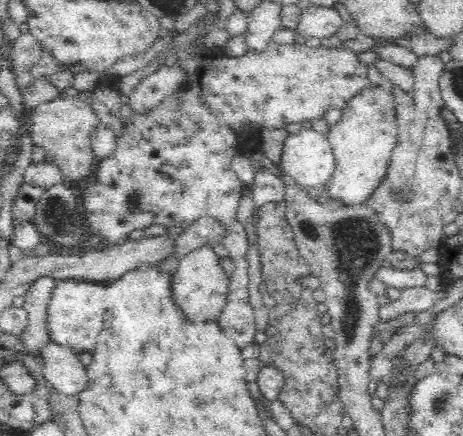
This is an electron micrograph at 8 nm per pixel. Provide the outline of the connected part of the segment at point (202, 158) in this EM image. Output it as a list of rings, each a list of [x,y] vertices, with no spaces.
[[[201,30],[200,36],[191,44],[191,48],[185,52],[179,52],[177,57],[179,61],[176,66],[181,67],[181,71],[185,73],[185,78],[183,81],[167,96],[163,98],[161,102],[157,104],[149,113],[145,115],[137,115],[133,111],[133,118],[131,122],[127,122],[124,125],[124,130],[121,132],[119,137],[115,136],[115,150],[111,154],[107,154],[107,158],[103,158],[99,163],[95,164],[93,174],[90,178],[84,181],[84,183],[79,184],[75,187],[79,191],[80,208],[83,212],[85,219],[85,228],[87,228],[87,236],[101,236],[103,238],[103,243],[101,247],[120,245],[129,240],[129,234],[134,230],[144,230],[145,228],[154,225],[166,225],[167,227],[180,224],[184,228],[188,227],[191,222],[195,222],[197,218],[201,216],[210,216],[211,218],[216,218],[220,220],[227,228],[225,233],[225,238],[222,240],[220,250],[222,253],[226,254],[232,263],[235,265],[233,274],[230,277],[229,292],[227,295],[227,300],[220,316],[217,318],[218,323],[221,328],[236,342],[237,346],[243,348],[245,345],[251,343],[259,343],[260,337],[257,331],[255,331],[255,316],[253,315],[253,308],[249,303],[249,278],[247,277],[247,267],[248,258],[247,254],[247,233],[245,232],[245,227],[243,224],[238,224],[237,208],[239,207],[239,202],[241,202],[241,192],[243,192],[243,182],[239,180],[237,174],[231,169],[231,162],[233,162],[233,156],[235,154],[241,154],[241,152],[247,152],[255,146],[255,152],[261,152],[257,146],[261,144],[258,136],[259,131],[265,130],[277,130],[277,128],[285,129],[289,124],[302,123],[310,120],[321,120],[325,118],[325,114],[329,110],[343,110],[346,108],[348,100],[351,100],[354,96],[357,96],[363,88],[370,86],[369,78],[367,77],[367,64],[361,63],[357,53],[347,49],[347,47],[342,48],[325,48],[325,46],[320,46],[319,48],[311,48],[311,46],[301,46],[297,42],[295,44],[277,44],[277,42],[271,42],[266,50],[262,52],[250,51],[244,56],[239,56],[232,58],[224,55],[224,48],[203,48],[201,46],[201,41],[203,37],[207,35],[208,30]]]

